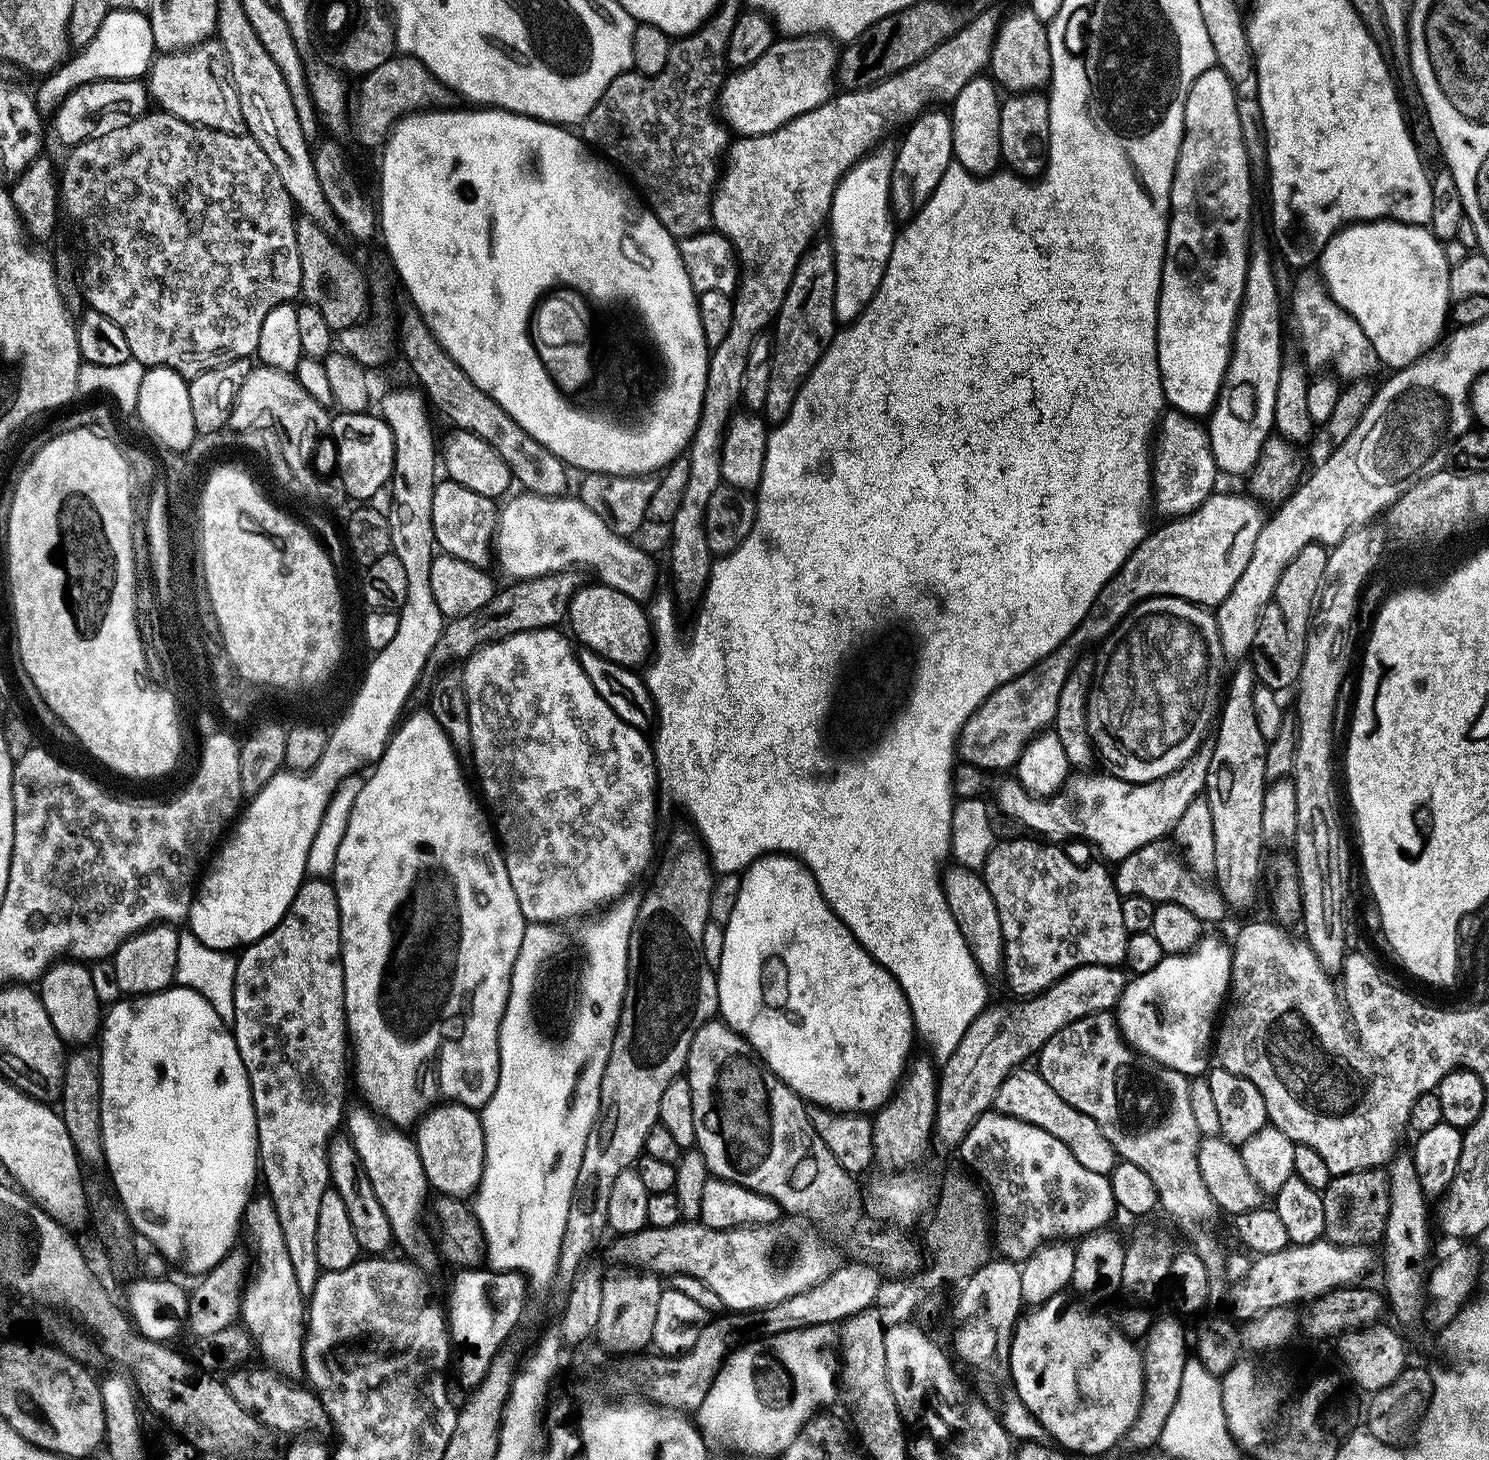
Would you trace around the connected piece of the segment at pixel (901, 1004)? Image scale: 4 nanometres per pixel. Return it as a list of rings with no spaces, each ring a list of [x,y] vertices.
[[[765,854],[753,864],[743,869],[740,876],[738,902],[734,902],[734,914],[730,914],[730,922],[723,925],[724,945],[722,946],[721,966],[716,972],[718,986],[719,1015],[729,1028],[733,1028],[739,1036],[748,1041],[749,1049],[783,1084],[790,1086],[801,1100],[808,1104],[821,1104],[834,1112],[871,1113],[888,1103],[895,1093],[910,1059],[914,1025],[912,1011],[900,983],[889,974],[852,936],[852,931],[836,917],[829,908],[824,895],[815,878],[805,864],[801,864],[794,856],[787,854]]]

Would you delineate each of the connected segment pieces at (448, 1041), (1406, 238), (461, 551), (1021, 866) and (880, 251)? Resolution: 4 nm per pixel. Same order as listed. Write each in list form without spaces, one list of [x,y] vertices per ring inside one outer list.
[[[421,710],[406,720],[393,731],[387,748],[371,769],[372,777],[369,775],[365,779],[358,798],[354,798],[354,806],[346,822],[346,834],[342,834],[342,846],[338,846],[336,868],[330,877],[331,883],[336,886],[340,911],[340,962],[344,966],[346,1030],[354,1050],[356,1048],[358,1052],[358,1078],[375,1111],[396,1126],[415,1125],[421,1115],[439,1100],[480,1110],[494,1094],[500,1077],[500,1023],[510,994],[514,962],[518,958],[518,950],[522,950],[522,934],[526,927],[518,898],[514,898],[514,890],[510,886],[504,853],[500,851],[494,835],[493,821],[464,777],[460,760],[456,757],[459,756],[457,749],[452,747],[448,735],[431,712]]]
[[[1394,220],[1357,222],[1340,229],[1328,239],[1320,254],[1318,272],[1334,302],[1342,306],[1366,330],[1366,338],[1376,351],[1377,361],[1388,370],[1404,368],[1424,353],[1437,347],[1436,339],[1443,337],[1444,320],[1450,316],[1448,269],[1450,259],[1444,253],[1445,245],[1432,235],[1427,227],[1398,224]]]
[[[447,478],[441,479],[434,490],[432,503],[435,547],[445,556],[453,556],[468,564],[483,565],[483,560],[490,556],[497,515],[498,504],[493,497],[474,494],[474,490],[466,490],[466,486]]]
[[[1030,839],[997,843],[982,869],[984,885],[998,906],[998,918],[1002,922],[1008,984],[1020,998],[1039,996],[1077,968],[1091,964],[1123,965],[1130,935],[1122,923],[1122,897],[1116,891],[1116,881],[1109,869],[1107,872],[1100,864],[1075,864],[1063,852],[1063,847]]]
[[[876,152],[865,155],[856,161],[836,186],[832,196],[830,239],[836,255],[836,281],[834,282],[834,306],[836,319],[851,322],[869,304],[882,282],[882,274],[888,265],[890,250],[894,239],[892,219],[892,181],[893,153]]]

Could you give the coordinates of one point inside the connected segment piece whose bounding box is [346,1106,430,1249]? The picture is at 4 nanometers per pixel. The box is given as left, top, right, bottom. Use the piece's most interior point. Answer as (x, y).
(389, 1157)

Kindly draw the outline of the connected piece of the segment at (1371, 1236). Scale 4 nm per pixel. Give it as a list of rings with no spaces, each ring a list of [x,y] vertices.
[[[1383,1167],[1367,1168],[1361,1172],[1351,1172],[1341,1176],[1333,1176],[1323,1193],[1322,1210],[1326,1210],[1326,1226],[1323,1239],[1330,1244],[1343,1248],[1363,1249],[1363,1244],[1372,1244],[1381,1239],[1386,1230],[1386,1218],[1390,1214],[1390,1182],[1387,1171]]]

